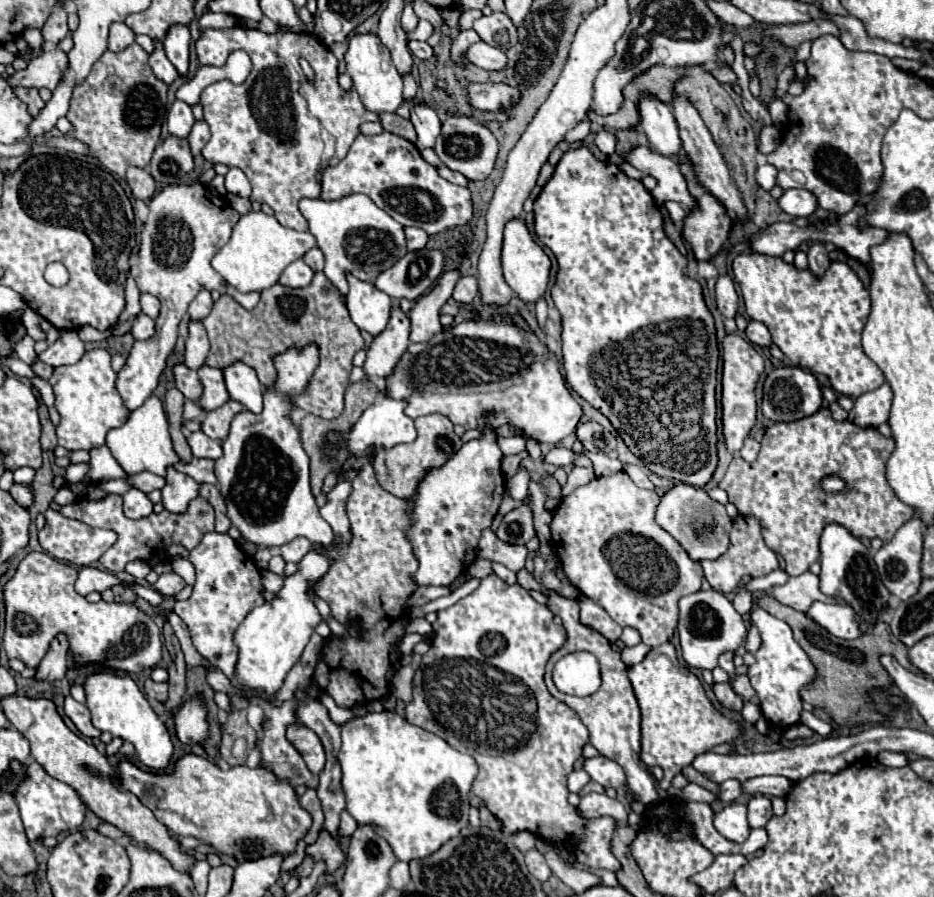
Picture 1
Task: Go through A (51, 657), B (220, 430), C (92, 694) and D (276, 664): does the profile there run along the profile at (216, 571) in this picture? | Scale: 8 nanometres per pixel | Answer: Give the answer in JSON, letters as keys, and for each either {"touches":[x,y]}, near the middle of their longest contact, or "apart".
{"A":"apart","B":"apart","C":"apart","D":{"touches":[234,634]}}

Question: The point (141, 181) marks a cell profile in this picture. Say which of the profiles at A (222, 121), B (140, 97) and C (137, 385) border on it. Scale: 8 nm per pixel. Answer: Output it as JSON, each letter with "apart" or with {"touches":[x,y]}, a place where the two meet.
{"A":"apart","B":{"touches":[134,166]},"C":{"touches":[153,195]}}

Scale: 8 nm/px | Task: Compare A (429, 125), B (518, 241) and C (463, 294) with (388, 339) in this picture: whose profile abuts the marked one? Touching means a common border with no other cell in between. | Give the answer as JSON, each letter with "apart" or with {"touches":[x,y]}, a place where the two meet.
{"A":"apart","B":"apart","C":"apart"}

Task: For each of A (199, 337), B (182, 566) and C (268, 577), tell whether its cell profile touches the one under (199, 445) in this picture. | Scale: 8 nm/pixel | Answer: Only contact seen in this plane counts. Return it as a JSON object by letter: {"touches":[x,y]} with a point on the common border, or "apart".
{"A":"apart","B":"apart","C":"apart"}

